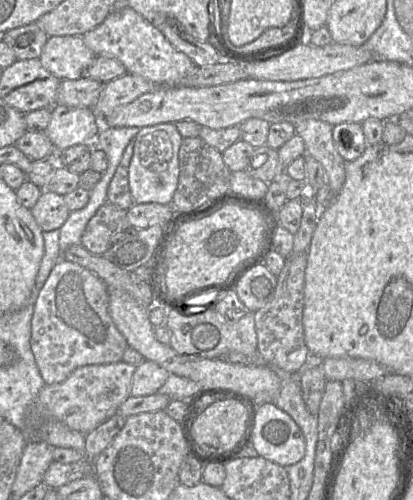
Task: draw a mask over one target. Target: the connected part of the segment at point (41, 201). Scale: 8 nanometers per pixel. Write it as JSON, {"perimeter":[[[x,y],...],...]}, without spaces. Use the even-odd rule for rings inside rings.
{"perimeter":[[[50,191],[41,193],[30,212],[43,232],[61,228],[70,213],[63,196]]]}

